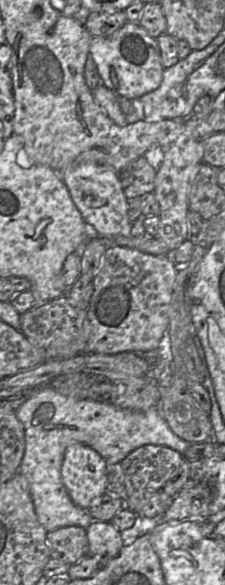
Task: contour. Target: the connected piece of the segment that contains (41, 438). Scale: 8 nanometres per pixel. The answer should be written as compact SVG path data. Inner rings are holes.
M50 385L35 389L31 397L16 411L16 416L25 430L25 450L19 472L28 481L37 518L48 532L67 526L79 526L87 529L93 521L87 510L74 504L61 477L64 454L69 445L86 444L96 450L108 464L116 464L121 463L128 454L144 445L166 446L183 454L193 444L174 434L159 411L159 407L153 407L147 411L123 409L109 402L62 395Z

